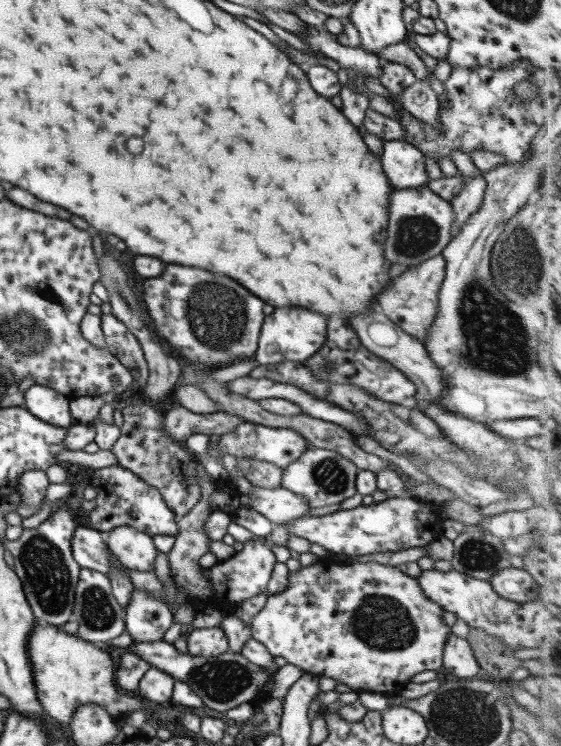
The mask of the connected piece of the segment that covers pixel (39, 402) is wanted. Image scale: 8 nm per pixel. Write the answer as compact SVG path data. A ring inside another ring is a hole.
M38 384L32 385L24 394L26 408L36 418L62 428L69 428L76 423L70 412L70 401L70 398L53 388Z

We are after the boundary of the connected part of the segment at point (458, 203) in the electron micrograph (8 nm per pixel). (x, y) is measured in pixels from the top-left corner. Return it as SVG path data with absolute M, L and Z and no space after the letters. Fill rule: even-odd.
M466 177L464 179L464 189L458 192L456 197L452 197L452 199L449 200L454 211L452 239L454 239L454 236L458 236L460 228L464 226L464 222L466 222L474 212L478 212L478 208L480 208L483 202L486 187L487 183L483 177Z

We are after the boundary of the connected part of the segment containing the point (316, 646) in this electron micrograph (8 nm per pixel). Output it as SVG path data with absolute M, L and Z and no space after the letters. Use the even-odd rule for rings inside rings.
M321 562L289 572L287 588L278 595L269 595L267 605L252 623L252 637L259 640L268 653L285 658L289 667L296 665L303 672L334 678L354 690L392 694L401 689L414 674L443 667L443 651L450 626L444 623L444 610L430 601L415 578L384 562L366 562L321 566Z

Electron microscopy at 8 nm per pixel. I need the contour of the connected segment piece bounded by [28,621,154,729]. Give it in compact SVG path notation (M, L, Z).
M34 624L34 630L28 640L29 654L33 663L36 693L42 707L51 718L66 729L72 722L72 716L82 704L100 704L106 708L109 716L125 716L132 711L142 710L153 714L152 709L143 704L142 699L124 693L116 684L116 668L111 656L101 645L88 642L76 635L66 633L61 627L48 624Z

